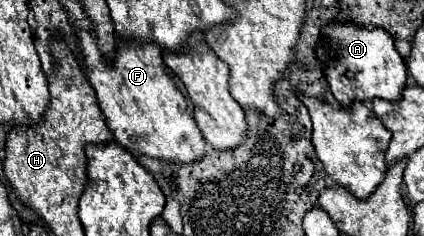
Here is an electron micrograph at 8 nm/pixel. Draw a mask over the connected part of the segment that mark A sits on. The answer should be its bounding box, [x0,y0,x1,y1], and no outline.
[315,23,407,107]

